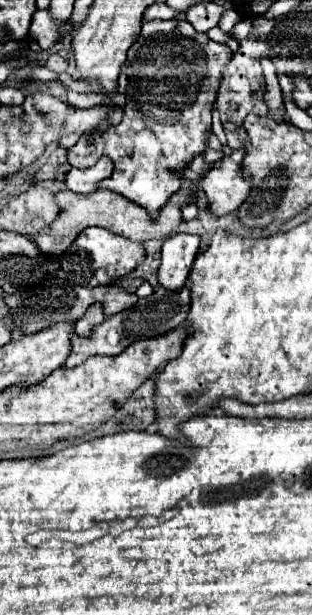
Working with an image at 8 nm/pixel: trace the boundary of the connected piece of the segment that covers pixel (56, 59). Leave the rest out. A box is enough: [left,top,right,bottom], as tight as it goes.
[44,54,68,74]

